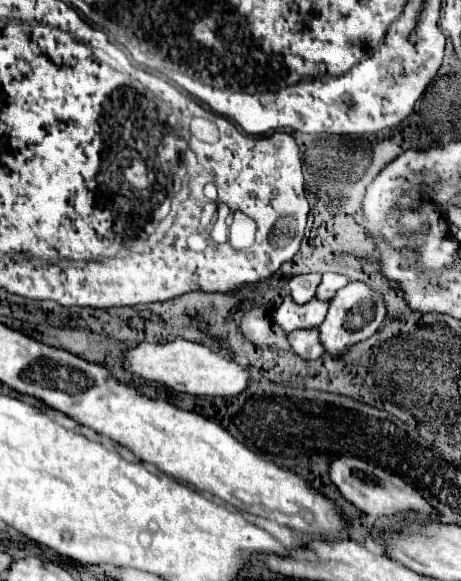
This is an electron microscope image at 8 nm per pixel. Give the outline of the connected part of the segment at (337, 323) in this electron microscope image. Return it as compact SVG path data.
M351 282L345 288L341 288L335 298L329 304L329 312L319 326L319 340L327 354L335 358L343 358L351 346L355 346L361 340L367 340L375 330L379 328L381 320L385 318L385 304L377 292L373 292L363 282Z

